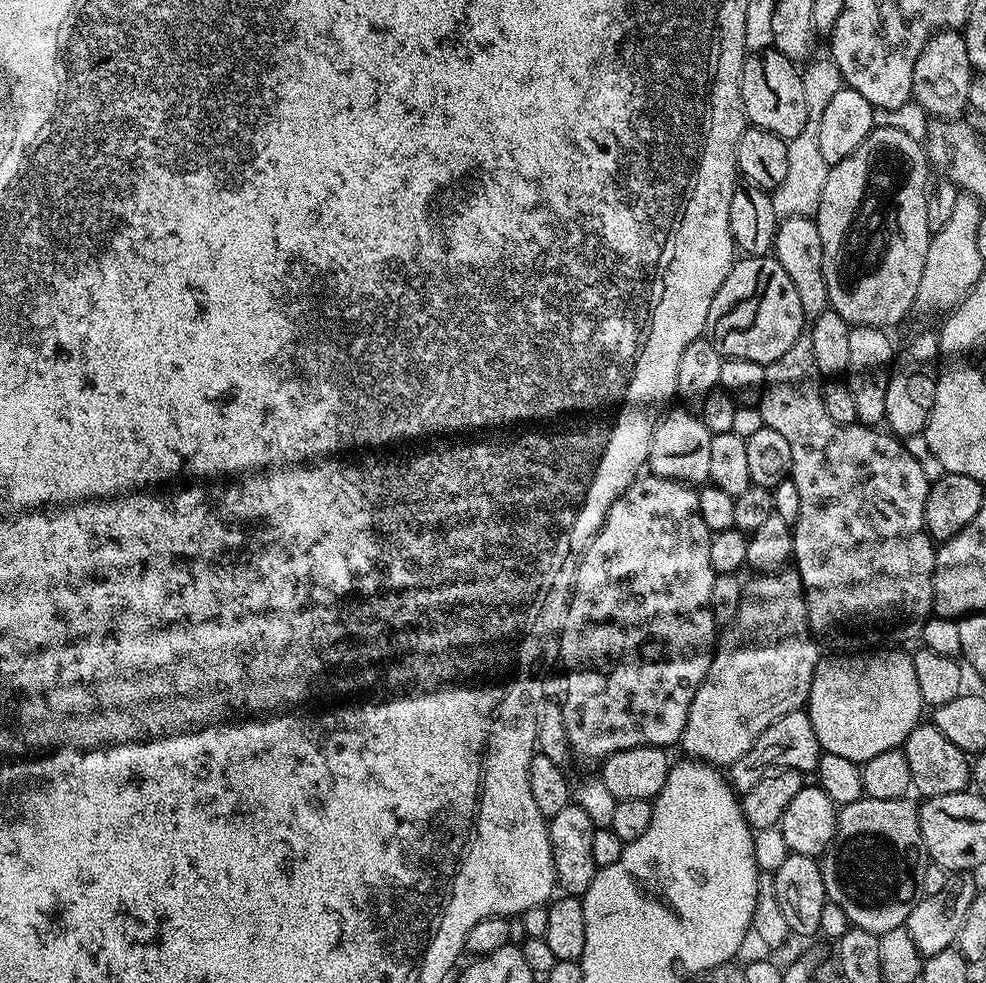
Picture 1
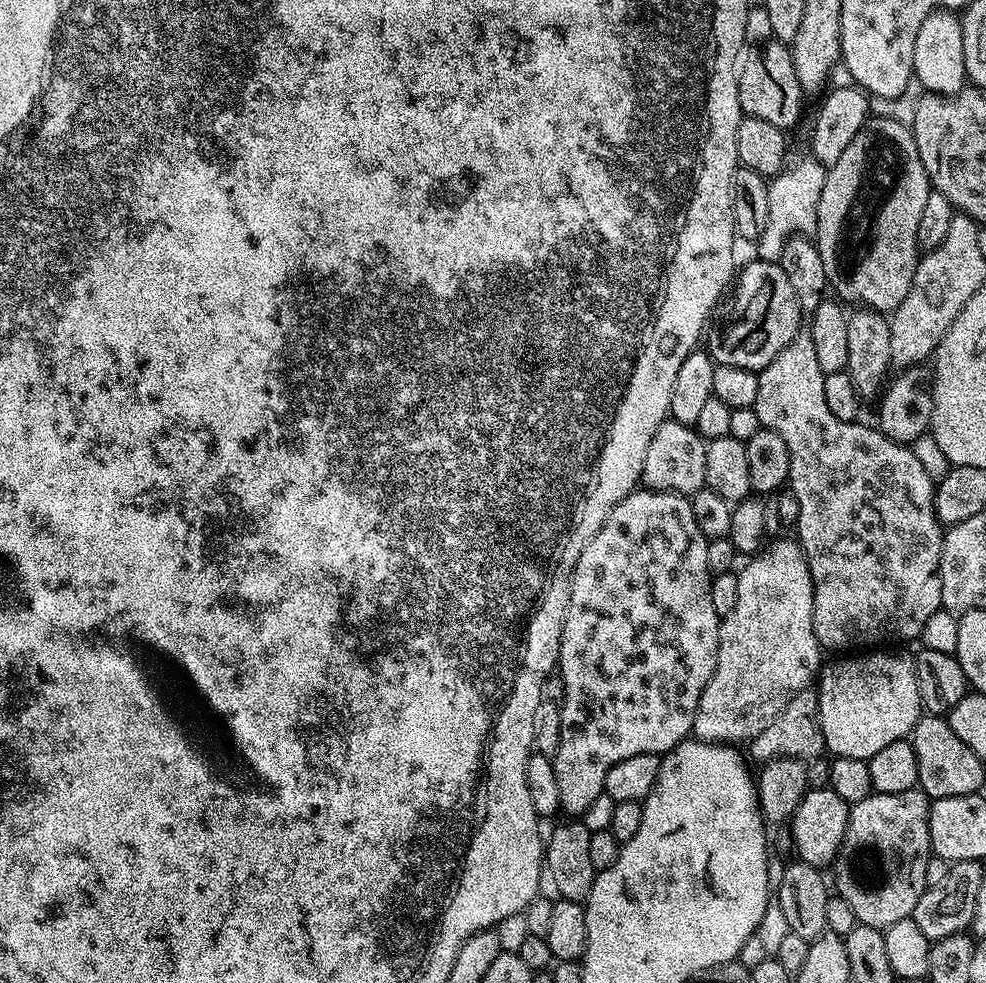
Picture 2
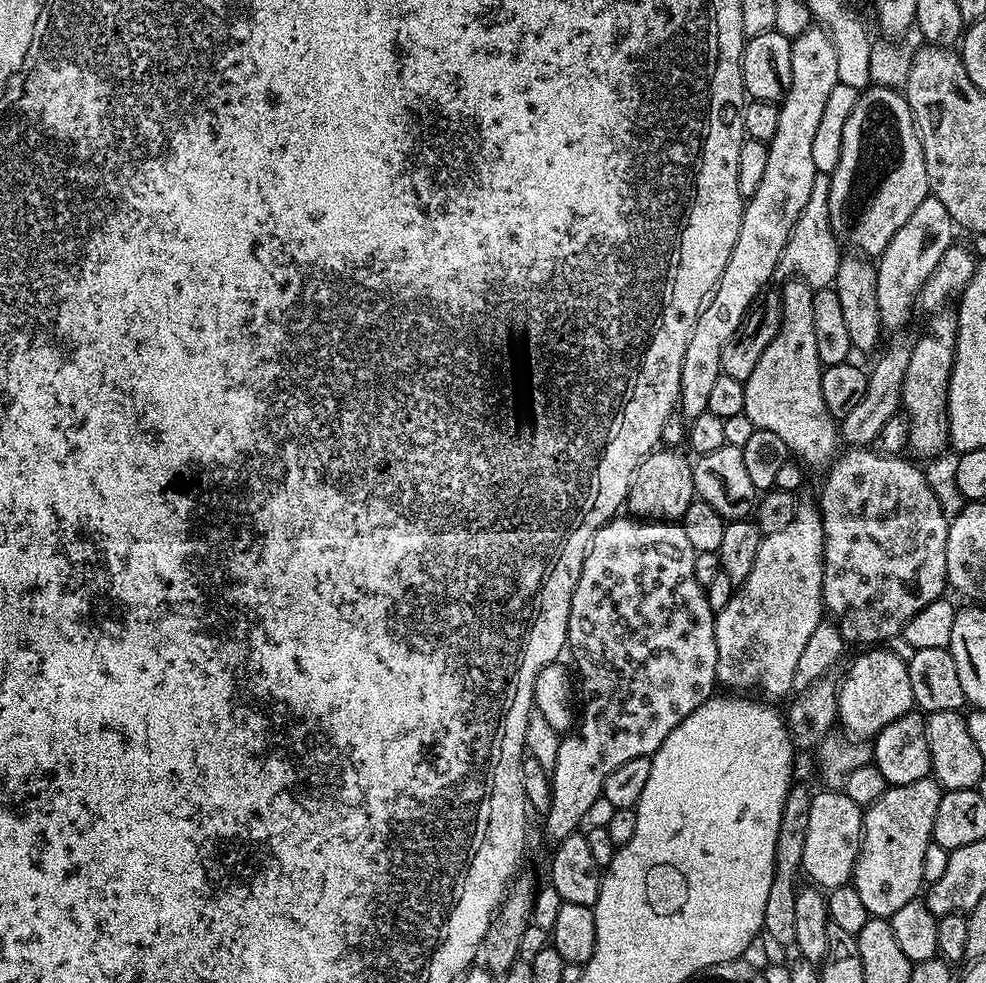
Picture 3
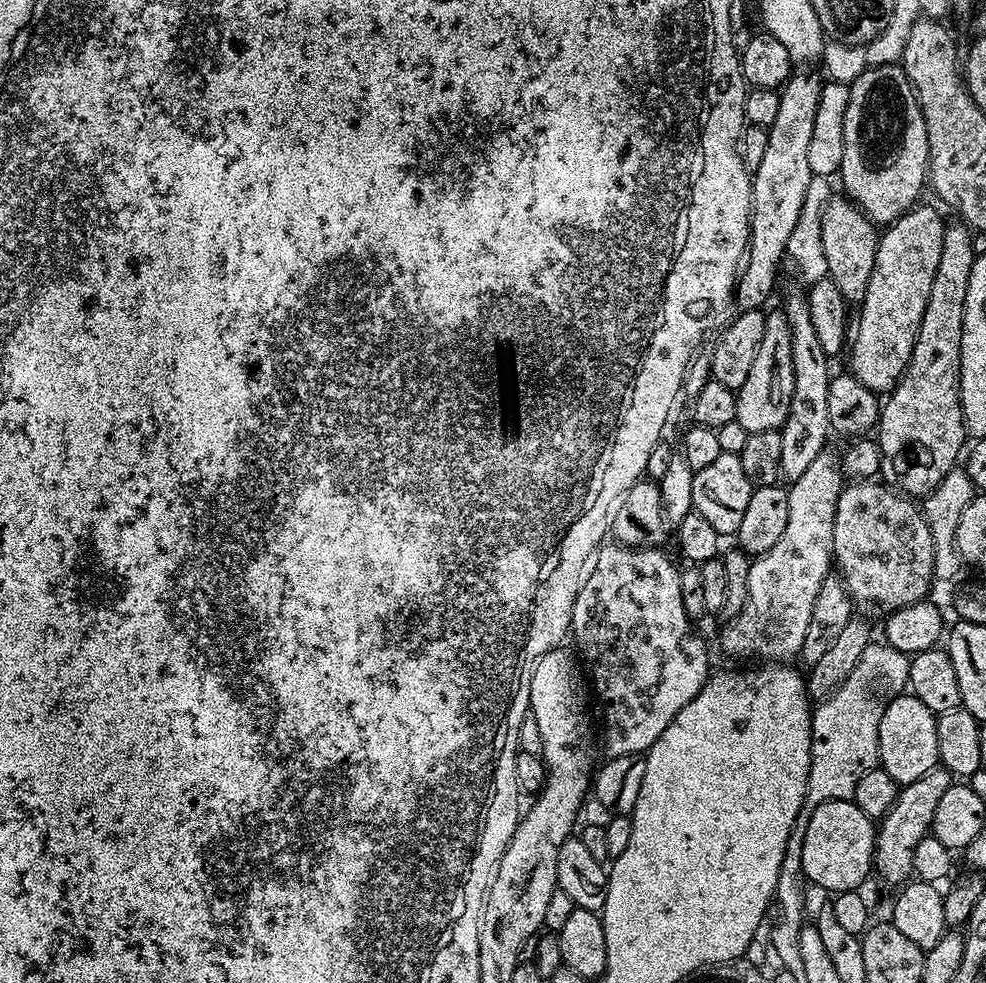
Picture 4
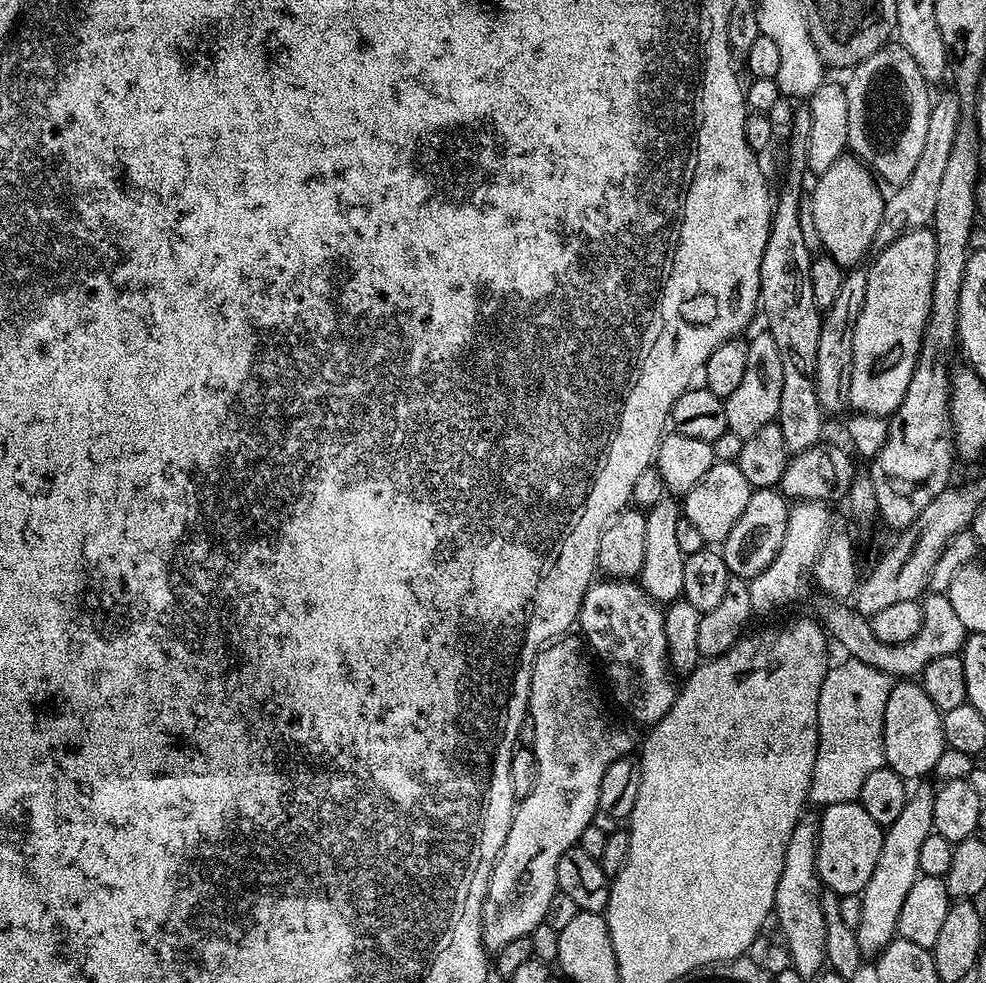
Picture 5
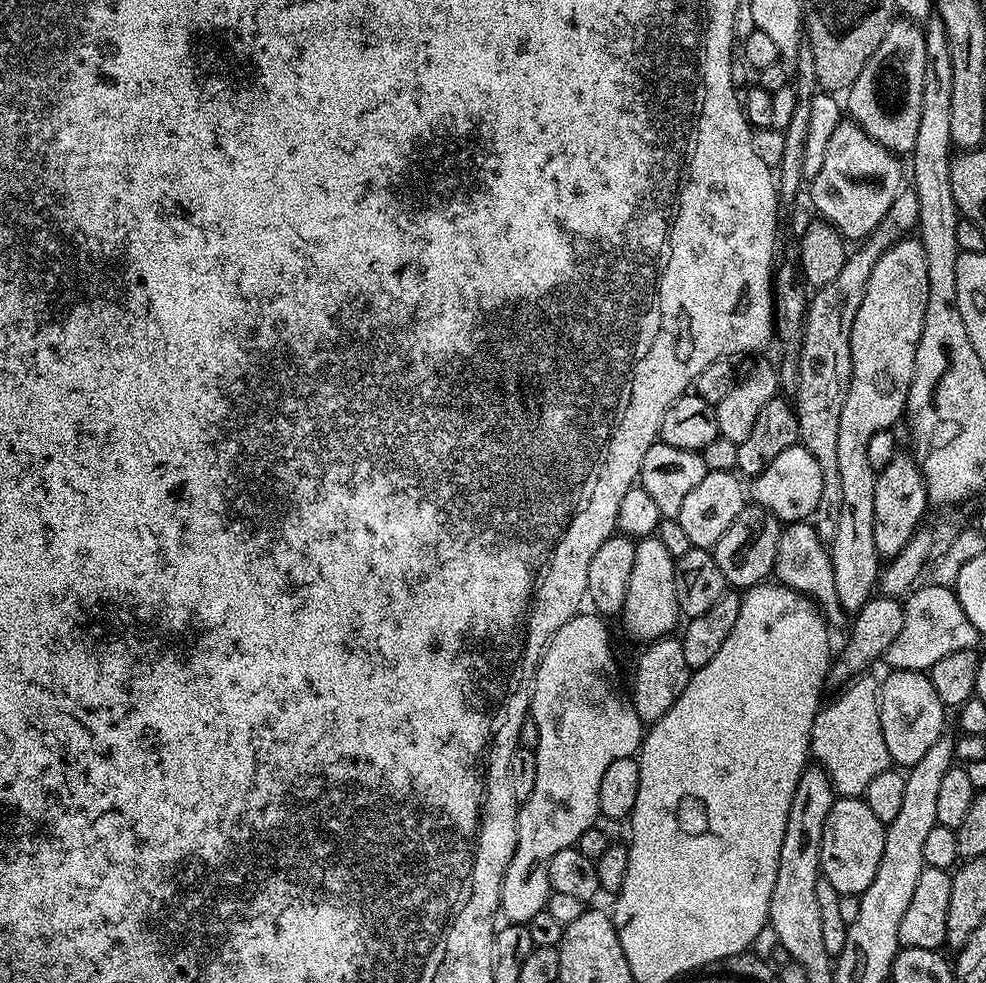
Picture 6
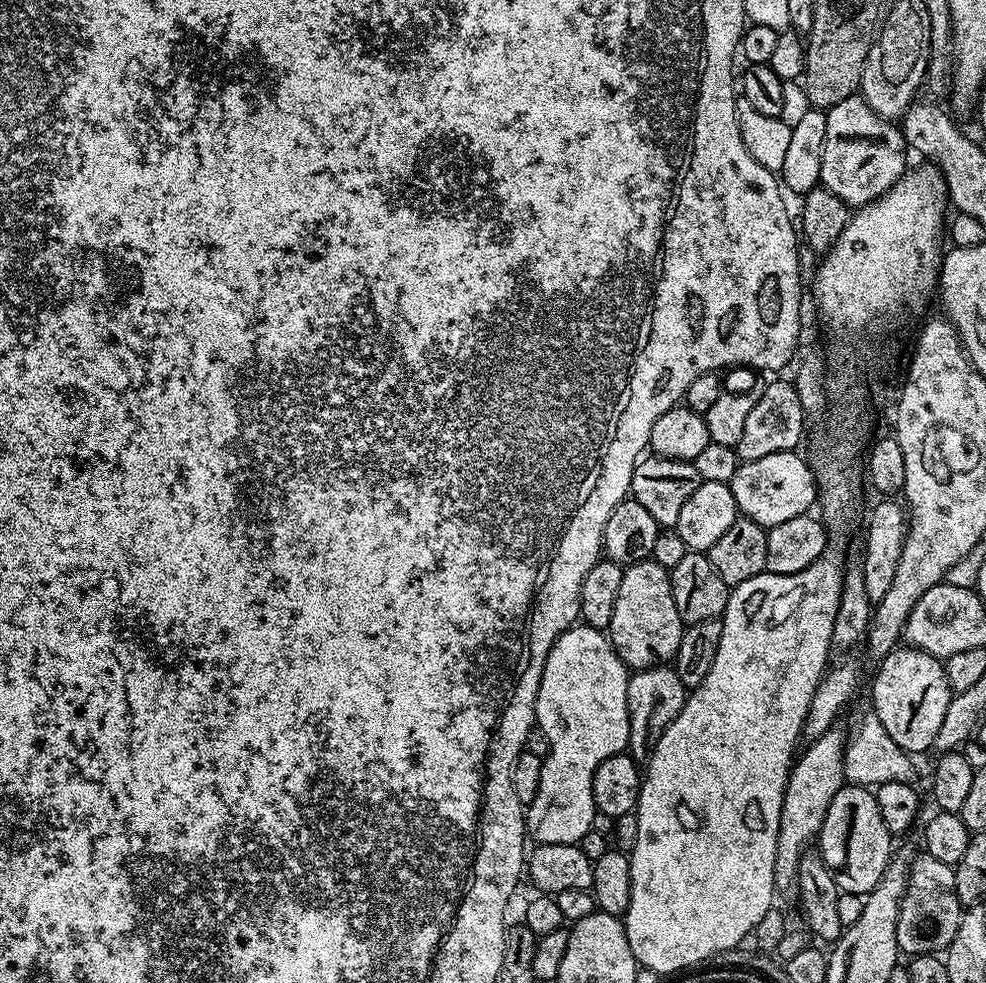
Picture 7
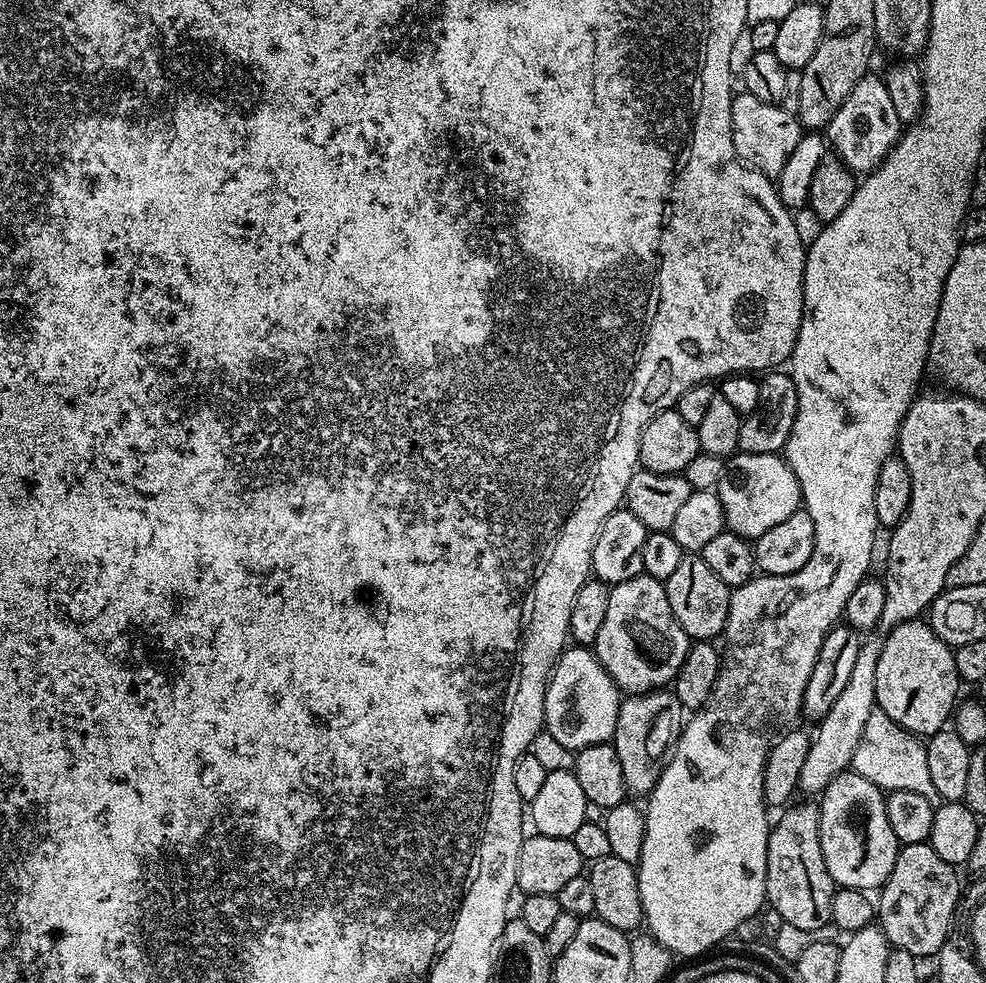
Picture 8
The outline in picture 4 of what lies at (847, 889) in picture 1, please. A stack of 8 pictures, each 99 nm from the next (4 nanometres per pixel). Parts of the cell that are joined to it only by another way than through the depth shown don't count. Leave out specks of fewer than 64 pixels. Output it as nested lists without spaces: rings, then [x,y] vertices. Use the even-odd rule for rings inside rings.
[[[937,766],[926,770],[922,778],[901,787],[894,806],[890,806],[890,810],[878,824],[874,857],[874,872],[877,877],[880,875],[886,883],[900,886],[913,875],[915,846],[924,836],[929,835],[938,801],[942,799],[942,794],[946,794],[946,790],[950,790],[953,782],[952,772],[943,766]]]

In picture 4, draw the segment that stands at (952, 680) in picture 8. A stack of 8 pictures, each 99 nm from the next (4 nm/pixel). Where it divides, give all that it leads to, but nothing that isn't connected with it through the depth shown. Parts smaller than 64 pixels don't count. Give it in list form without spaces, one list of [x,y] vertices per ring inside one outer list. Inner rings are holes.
[[[893,696],[884,706],[882,722],[878,722],[878,750],[879,767],[884,768],[896,784],[903,786],[922,778],[926,770],[940,764],[936,713],[930,710],[930,706],[925,706],[917,696]]]

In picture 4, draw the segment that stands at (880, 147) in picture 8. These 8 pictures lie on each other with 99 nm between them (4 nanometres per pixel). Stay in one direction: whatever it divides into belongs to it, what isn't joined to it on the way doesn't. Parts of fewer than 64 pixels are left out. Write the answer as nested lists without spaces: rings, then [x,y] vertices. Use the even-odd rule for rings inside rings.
[[[833,195],[822,214],[822,250],[826,253],[827,279],[832,280],[838,290],[842,290],[842,298],[848,301],[849,305],[859,305],[866,294],[866,286],[870,286],[877,243],[877,225],[847,196]]]

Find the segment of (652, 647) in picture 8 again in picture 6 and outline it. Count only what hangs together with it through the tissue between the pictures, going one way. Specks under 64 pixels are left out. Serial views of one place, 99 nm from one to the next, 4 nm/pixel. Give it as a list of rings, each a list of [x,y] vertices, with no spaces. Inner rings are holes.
[[[654,534],[636,540],[634,570],[630,570],[630,587],[626,589],[622,619],[629,634],[636,640],[644,640],[643,642],[673,635],[681,623],[676,593],[676,560]]]

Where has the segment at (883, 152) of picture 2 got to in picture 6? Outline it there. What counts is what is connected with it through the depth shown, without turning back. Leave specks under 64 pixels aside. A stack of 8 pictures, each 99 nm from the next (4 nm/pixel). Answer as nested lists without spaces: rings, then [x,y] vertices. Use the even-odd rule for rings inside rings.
[[[907,18],[893,19],[886,30],[878,50],[866,62],[862,74],[846,93],[846,112],[855,120],[858,127],[866,130],[874,142],[878,142],[886,150],[897,154],[911,153],[914,138],[918,138],[918,122],[922,119],[922,78],[926,78],[926,42],[924,31],[917,21]]]

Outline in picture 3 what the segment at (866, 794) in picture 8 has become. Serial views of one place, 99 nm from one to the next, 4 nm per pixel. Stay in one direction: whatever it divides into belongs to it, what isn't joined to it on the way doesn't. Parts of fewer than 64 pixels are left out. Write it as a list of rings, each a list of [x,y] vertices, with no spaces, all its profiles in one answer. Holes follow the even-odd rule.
[[[820,790],[810,802],[810,822],[802,851],[801,869],[813,885],[831,890],[849,883],[860,853],[860,837],[864,831],[864,813],[842,790]]]

